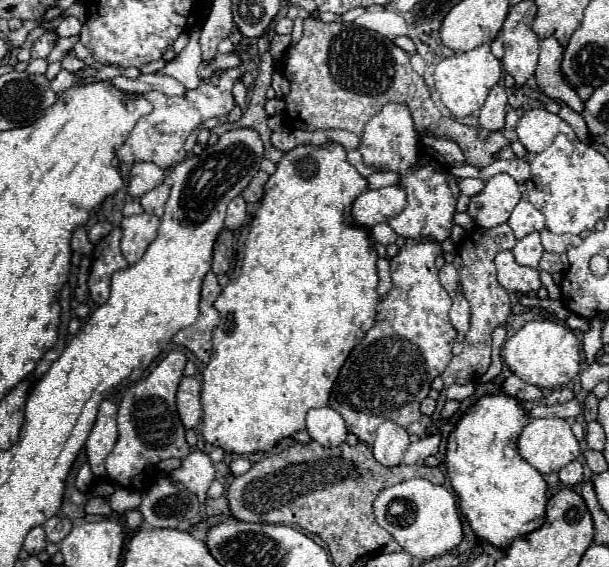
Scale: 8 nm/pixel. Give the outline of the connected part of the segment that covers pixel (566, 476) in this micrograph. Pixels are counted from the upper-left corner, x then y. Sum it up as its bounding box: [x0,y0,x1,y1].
[558,460,583,486]

